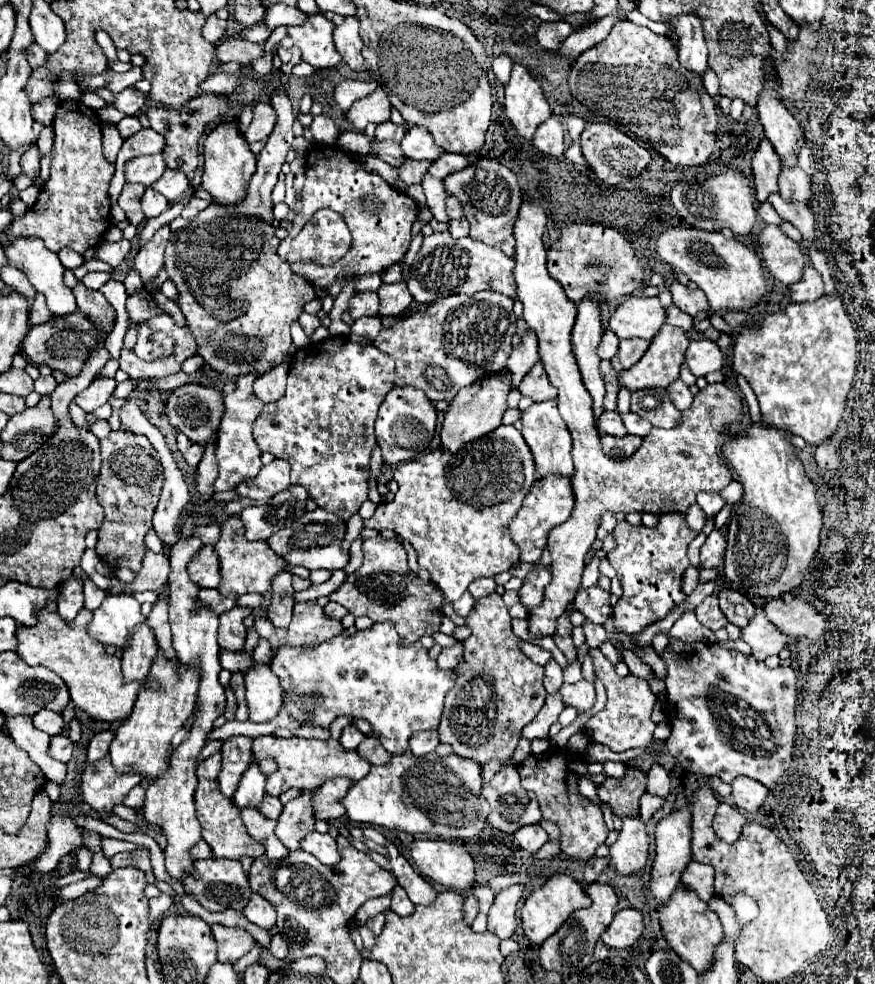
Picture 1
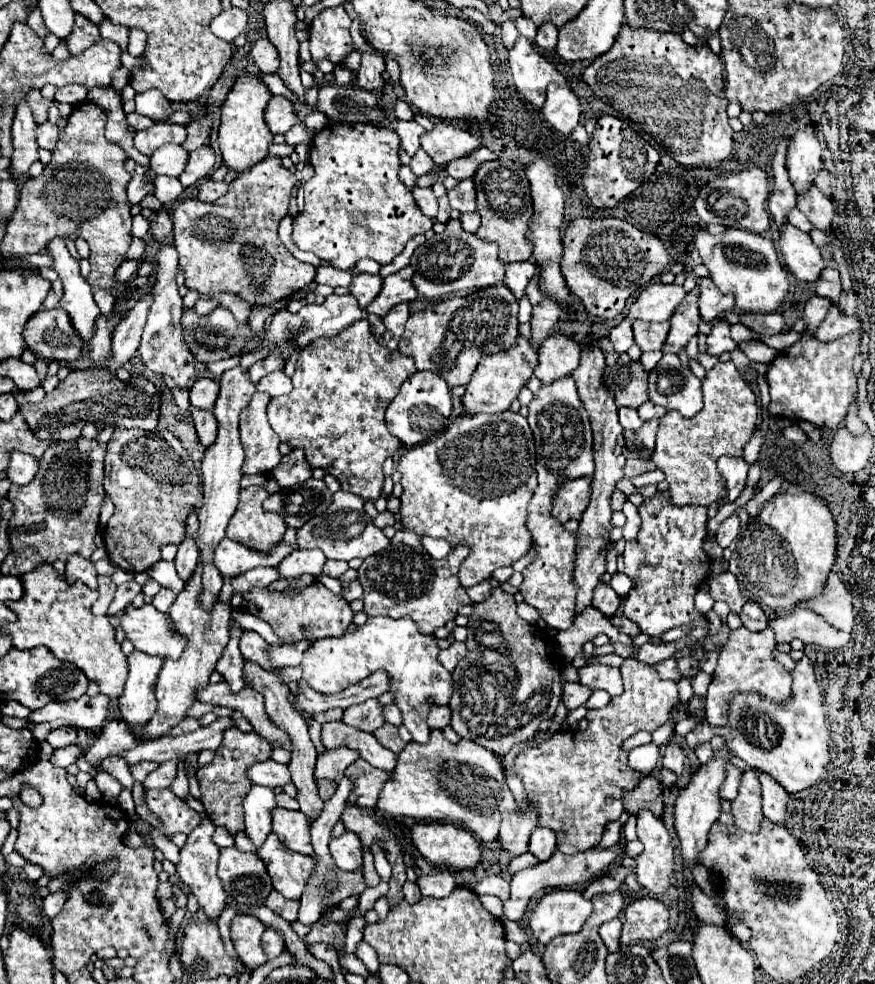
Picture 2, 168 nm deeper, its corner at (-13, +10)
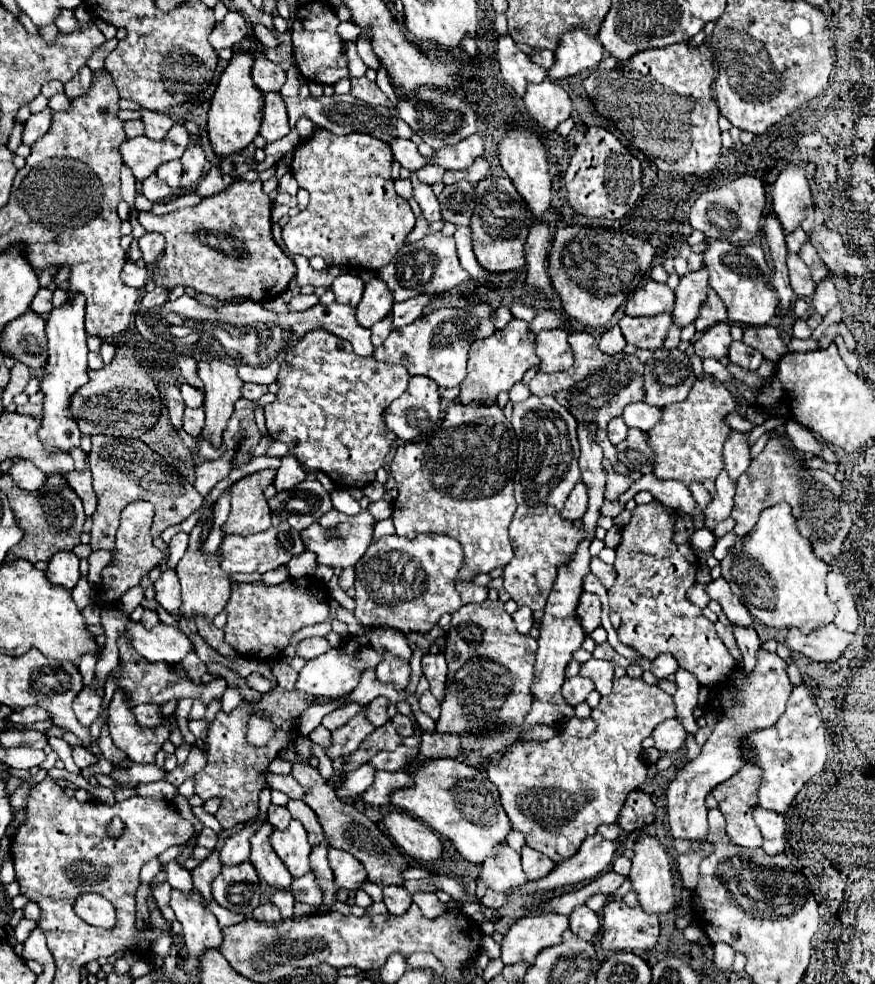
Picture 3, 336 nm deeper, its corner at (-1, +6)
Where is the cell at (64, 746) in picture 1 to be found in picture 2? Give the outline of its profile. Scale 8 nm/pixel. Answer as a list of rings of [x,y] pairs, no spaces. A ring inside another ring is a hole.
[[[57,727],[47,735],[47,743],[51,743],[53,749],[73,745],[75,739],[77,739],[77,729],[73,729],[73,727]]]

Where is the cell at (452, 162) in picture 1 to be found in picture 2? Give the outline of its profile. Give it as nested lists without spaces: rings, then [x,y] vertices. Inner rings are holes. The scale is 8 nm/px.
[[[481,147],[481,149],[475,149],[469,157],[461,157],[457,161],[449,161],[447,165],[447,173],[459,181],[463,179],[469,179],[475,175],[475,171],[479,169],[481,163],[485,161],[491,161],[495,159],[495,153],[491,153],[487,147]]]

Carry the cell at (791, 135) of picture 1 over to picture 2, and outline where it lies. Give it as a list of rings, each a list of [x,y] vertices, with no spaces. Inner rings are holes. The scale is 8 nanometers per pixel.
[[[799,129],[789,139],[787,171],[795,191],[805,191],[821,169],[821,145],[811,129]]]

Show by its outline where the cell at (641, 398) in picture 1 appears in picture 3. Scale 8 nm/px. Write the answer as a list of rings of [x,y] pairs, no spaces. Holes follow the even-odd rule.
[[[657,349],[645,363],[643,377],[647,391],[645,401],[657,407],[685,401],[689,389],[697,381],[689,357],[679,349]]]

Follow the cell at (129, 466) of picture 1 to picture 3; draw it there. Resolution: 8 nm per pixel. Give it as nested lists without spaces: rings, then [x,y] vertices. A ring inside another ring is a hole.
[[[93,435],[91,445],[93,447],[89,453],[89,463],[93,473],[93,491],[97,495],[97,509],[93,513],[93,529],[91,529],[91,541],[89,541],[93,551],[115,549],[113,545],[115,545],[115,531],[119,527],[119,513],[131,501],[143,499],[155,505],[155,517],[151,525],[153,537],[159,537],[169,525],[181,523],[203,505],[203,497],[197,493],[193,483],[181,477],[141,439]]]

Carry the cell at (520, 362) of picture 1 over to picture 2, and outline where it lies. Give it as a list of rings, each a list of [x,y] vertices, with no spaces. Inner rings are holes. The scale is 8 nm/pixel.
[[[537,275],[527,285],[525,295],[529,297],[529,301],[533,305],[533,315],[531,315],[531,345],[533,345],[533,349],[539,349],[543,345],[543,341],[553,333],[553,327],[559,323],[563,309],[561,309],[561,305],[557,305],[553,299],[545,297],[537,289]]]

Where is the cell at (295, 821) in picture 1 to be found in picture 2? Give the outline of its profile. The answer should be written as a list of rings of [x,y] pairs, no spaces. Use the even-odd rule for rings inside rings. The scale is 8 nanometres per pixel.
[[[339,747],[331,753],[323,753],[317,757],[317,765],[315,765],[315,781],[321,781],[321,779],[327,779],[327,781],[333,781],[337,783],[341,777],[343,777],[343,771],[359,759],[359,753],[357,751],[351,751],[347,747]]]

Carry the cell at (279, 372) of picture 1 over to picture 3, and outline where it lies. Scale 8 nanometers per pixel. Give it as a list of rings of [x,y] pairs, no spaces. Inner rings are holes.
[[[245,383],[243,385],[243,397],[245,399],[251,399],[251,401],[255,401],[255,399],[259,399],[261,395],[265,395],[269,389],[267,389],[267,385],[257,385],[257,383]]]

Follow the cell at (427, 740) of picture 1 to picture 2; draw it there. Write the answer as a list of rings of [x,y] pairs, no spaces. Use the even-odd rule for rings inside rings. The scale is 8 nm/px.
[[[433,707],[431,713],[429,713],[427,723],[429,723],[431,729],[441,729],[443,731],[449,725],[449,717],[451,717],[449,707]]]

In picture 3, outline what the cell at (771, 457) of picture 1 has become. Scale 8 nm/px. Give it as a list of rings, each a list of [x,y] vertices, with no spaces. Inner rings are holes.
[[[787,503],[761,511],[753,531],[735,543],[733,551],[721,561],[721,569],[731,591],[743,601],[749,613],[767,627],[797,627],[801,633],[811,633],[829,625],[837,613],[835,603],[831,603],[825,591],[829,567],[815,557],[811,543],[799,535]]]

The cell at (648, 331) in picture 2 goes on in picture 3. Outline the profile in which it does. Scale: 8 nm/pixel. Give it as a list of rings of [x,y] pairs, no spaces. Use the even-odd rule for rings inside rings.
[[[659,313],[657,317],[629,317],[625,315],[619,321],[623,337],[627,343],[633,343],[643,349],[659,349],[663,347],[663,339],[667,329],[673,323],[671,313]]]

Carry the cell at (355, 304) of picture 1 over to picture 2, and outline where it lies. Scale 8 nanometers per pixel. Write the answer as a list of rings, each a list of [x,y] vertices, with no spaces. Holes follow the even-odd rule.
[[[359,273],[353,277],[349,289],[351,289],[351,295],[359,301],[361,309],[367,309],[367,305],[375,301],[377,293],[381,293],[381,285],[383,285],[383,277]]]

